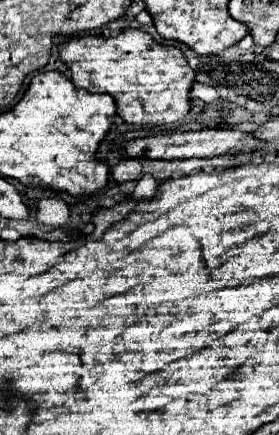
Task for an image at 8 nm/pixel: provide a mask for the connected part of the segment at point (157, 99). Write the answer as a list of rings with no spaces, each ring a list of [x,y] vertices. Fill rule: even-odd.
[[[125,30],[115,38],[103,38],[103,36],[77,36],[65,42],[59,48],[61,60],[69,66],[73,72],[71,80],[77,88],[83,88],[87,92],[107,92],[115,98],[117,114],[127,124],[171,124],[181,118],[185,118],[191,110],[191,88],[195,84],[195,72],[187,64],[183,52],[175,46],[157,44],[147,32],[141,30]]]

